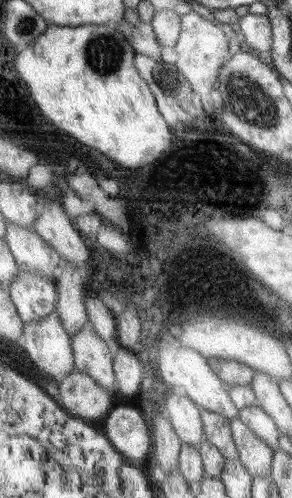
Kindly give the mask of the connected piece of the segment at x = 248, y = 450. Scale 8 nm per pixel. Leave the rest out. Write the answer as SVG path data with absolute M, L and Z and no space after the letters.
M238 416L230 420L232 440L239 452L239 461L252 477L270 476L271 463L274 455L272 448L251 432Z

